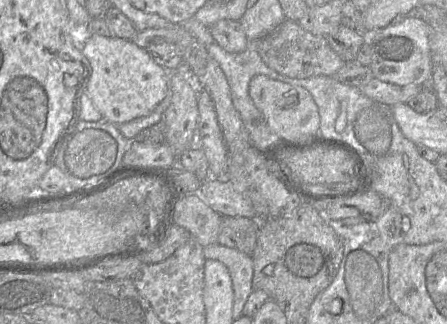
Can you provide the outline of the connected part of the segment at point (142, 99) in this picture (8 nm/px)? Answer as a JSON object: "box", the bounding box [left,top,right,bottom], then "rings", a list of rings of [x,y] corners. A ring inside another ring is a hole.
{"box":[81,34,169,125],"rings":[[[94,34],[86,40],[81,52],[91,67],[89,78],[86,81],[86,92],[96,109],[102,115],[103,120],[114,125],[119,125],[146,116],[167,95],[169,88],[168,71],[156,64],[147,51],[137,46],[132,40]]]}

